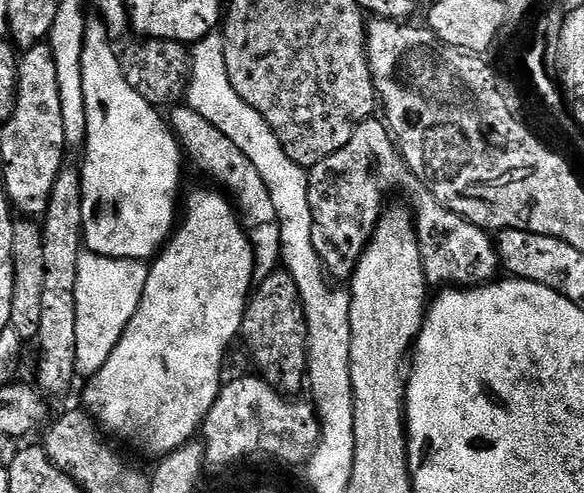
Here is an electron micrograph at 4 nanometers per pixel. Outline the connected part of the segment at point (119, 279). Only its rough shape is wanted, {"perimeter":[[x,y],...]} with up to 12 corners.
{"perimeter":[[77,261],[75,369],[95,375],[141,305],[148,268]]}

